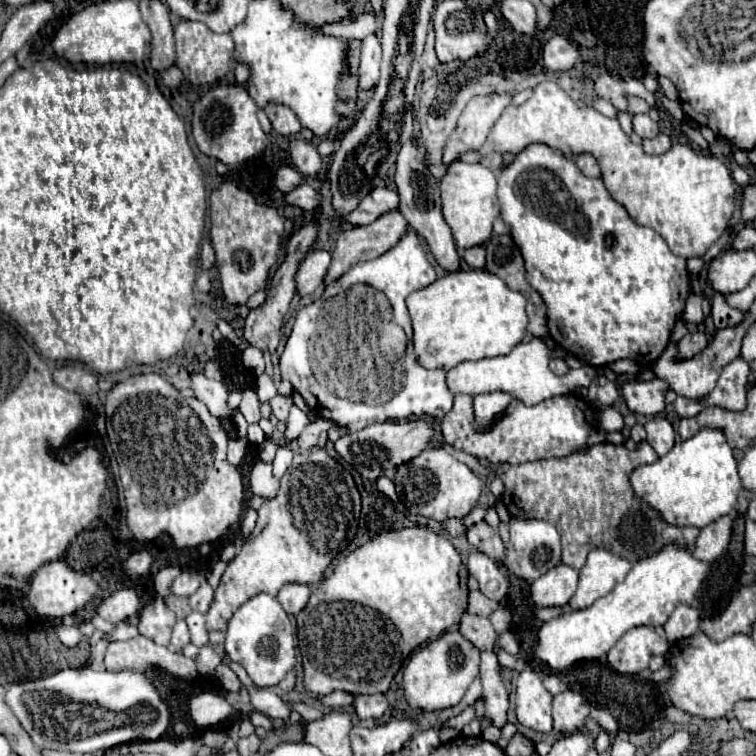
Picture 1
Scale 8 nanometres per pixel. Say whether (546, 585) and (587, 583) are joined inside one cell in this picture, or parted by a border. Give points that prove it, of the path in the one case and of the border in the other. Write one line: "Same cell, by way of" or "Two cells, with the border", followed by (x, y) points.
Two cells, with the border (568, 608), (570, 599), (572, 598), (572, 595), (574, 595), (576, 587), (578, 586), (579, 570)

